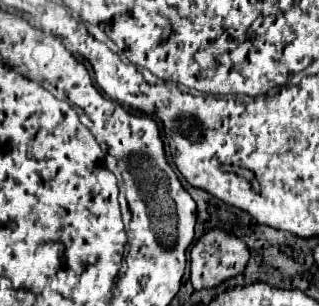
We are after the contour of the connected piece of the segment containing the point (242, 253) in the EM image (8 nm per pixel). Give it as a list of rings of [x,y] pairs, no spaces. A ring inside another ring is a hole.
[[[212,228],[208,232],[204,232],[192,246],[190,250],[190,280],[192,280],[192,286],[196,290],[200,288],[214,288],[218,286],[220,282],[224,282],[226,278],[230,276],[236,276],[242,272],[242,268],[246,266],[248,262],[248,246],[238,238],[238,236],[232,236],[230,232],[222,230],[222,228]]]

